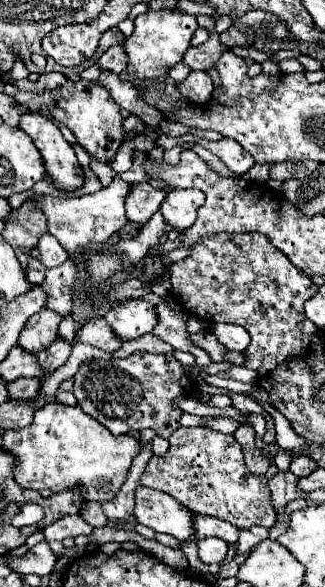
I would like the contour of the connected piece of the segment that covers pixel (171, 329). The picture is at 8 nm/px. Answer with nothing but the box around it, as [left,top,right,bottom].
[154,302,212,366]

